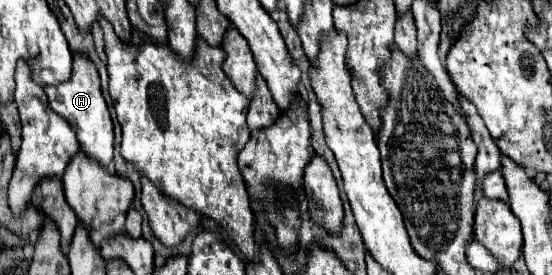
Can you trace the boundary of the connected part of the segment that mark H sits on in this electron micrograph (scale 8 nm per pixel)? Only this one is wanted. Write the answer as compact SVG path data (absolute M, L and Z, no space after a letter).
M74 56L74 70L72 70L70 82L64 82L58 86L46 86L44 90L48 94L50 108L62 118L70 120L82 152L108 170L114 154L114 124L100 90L100 78L98 78L96 66L86 56Z

